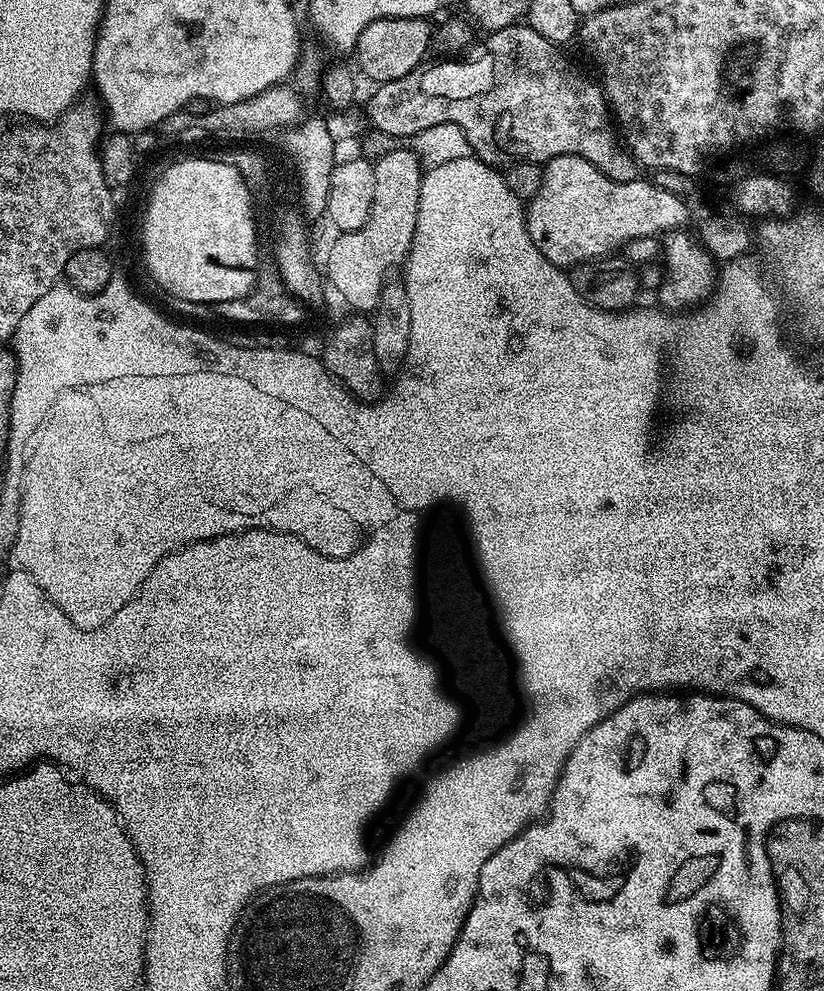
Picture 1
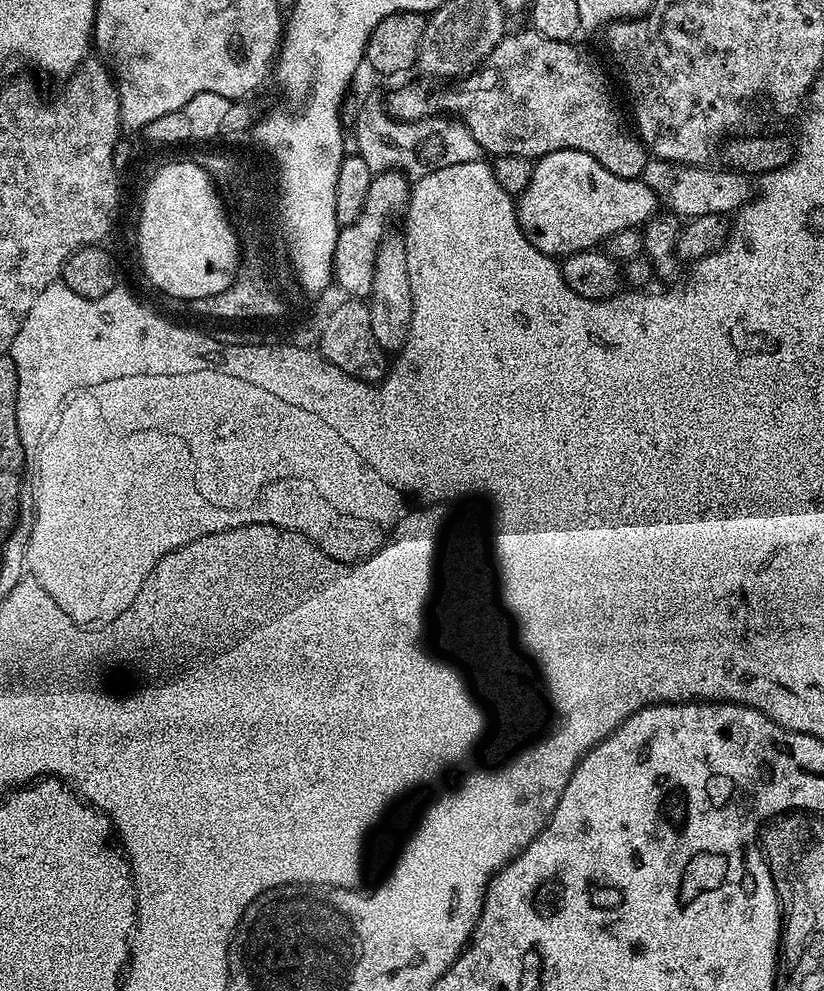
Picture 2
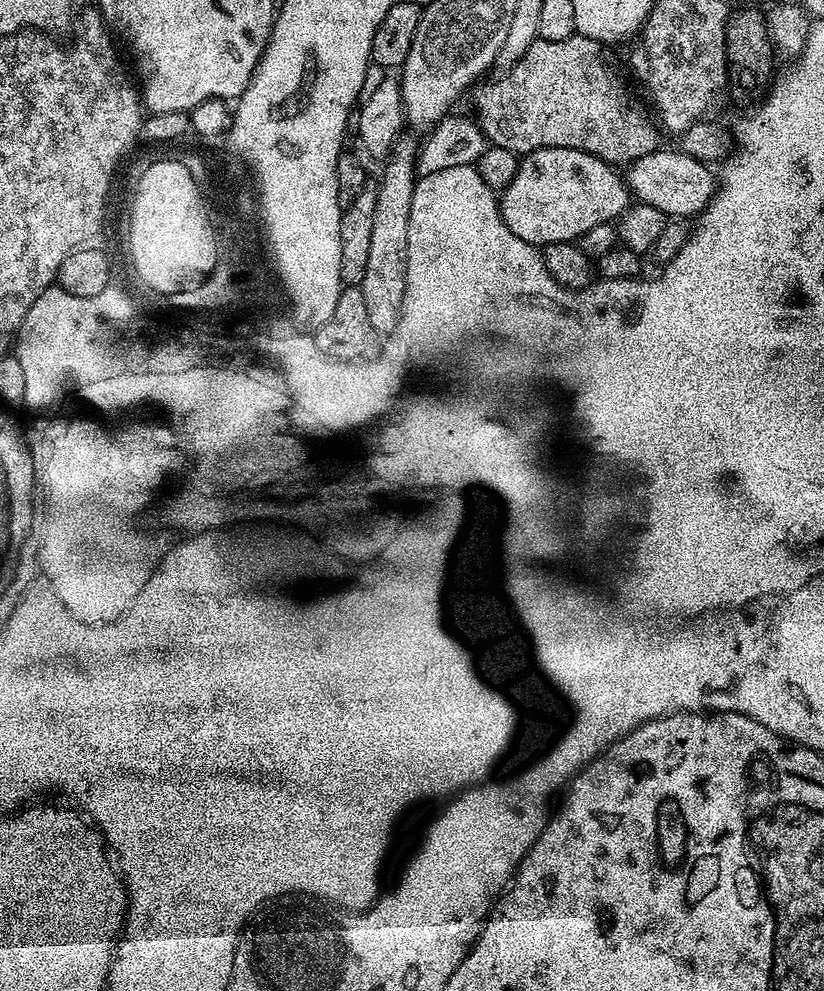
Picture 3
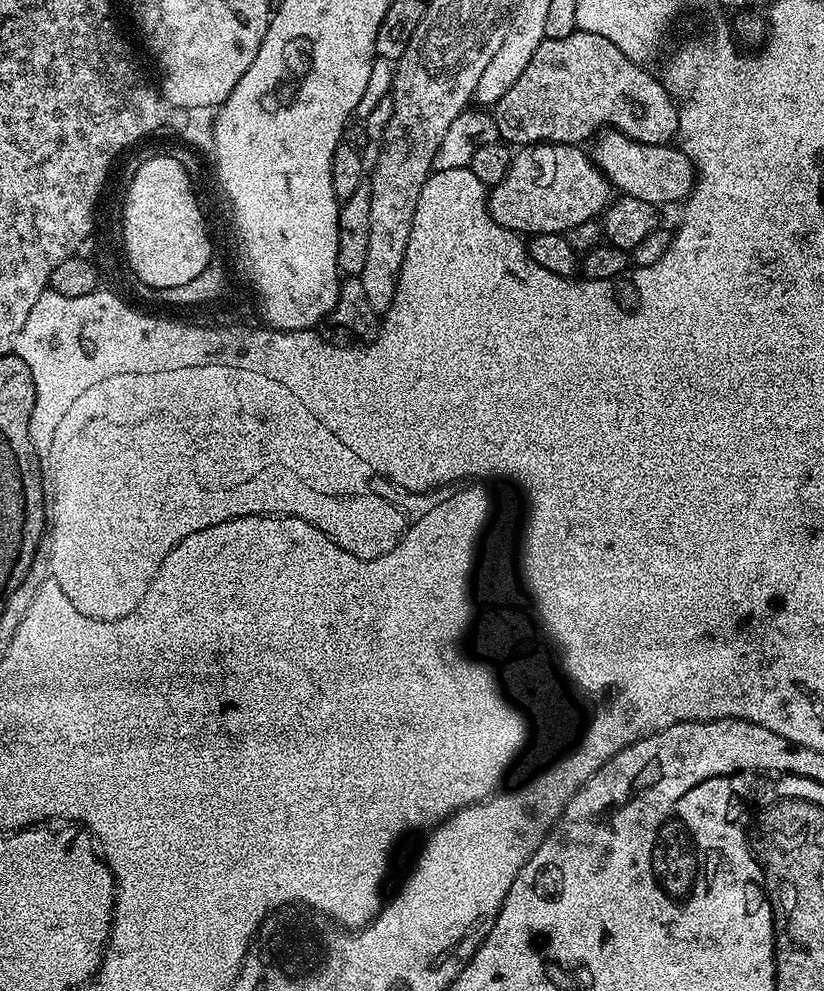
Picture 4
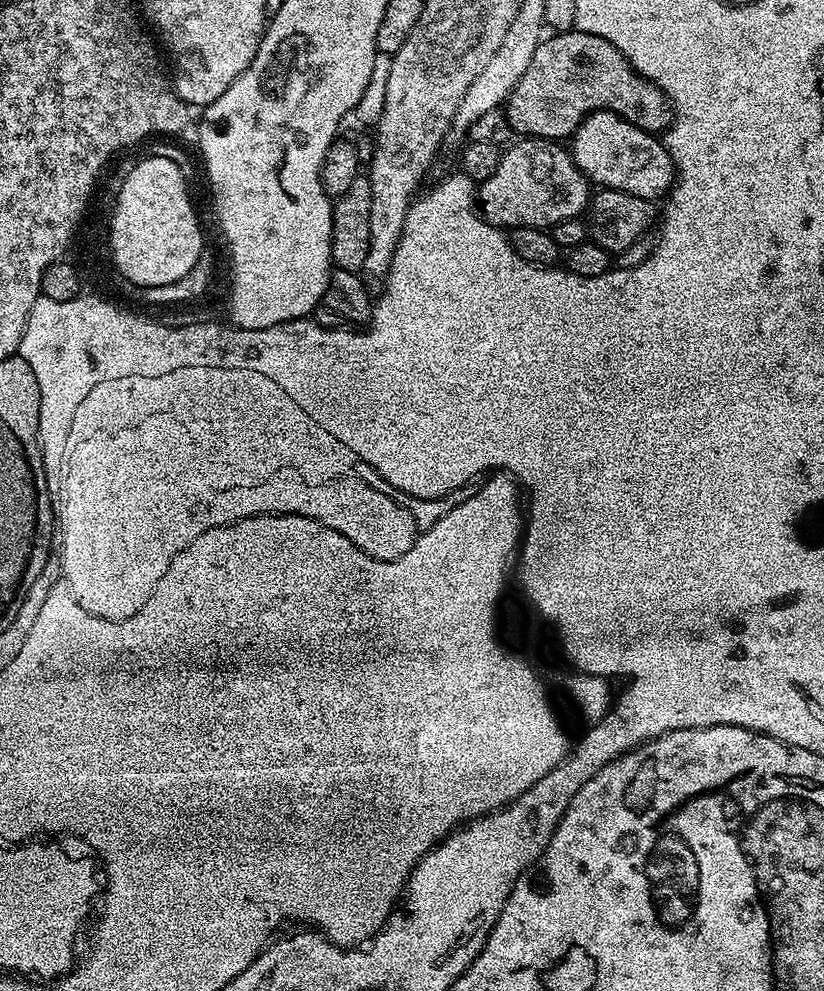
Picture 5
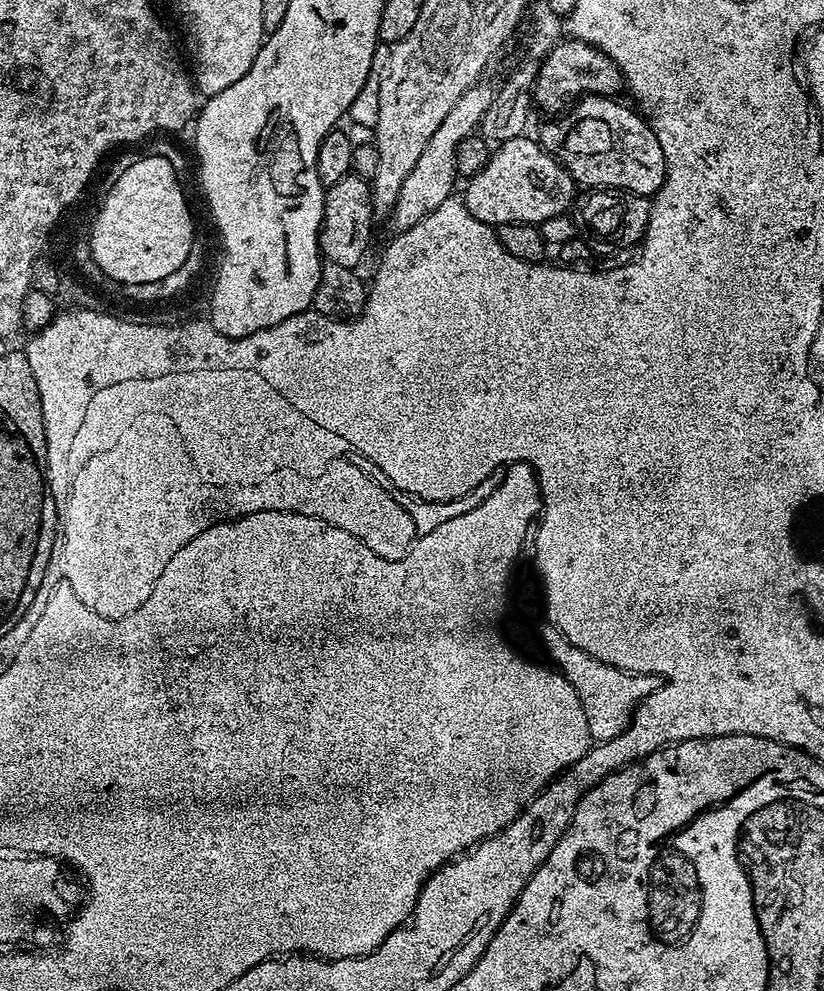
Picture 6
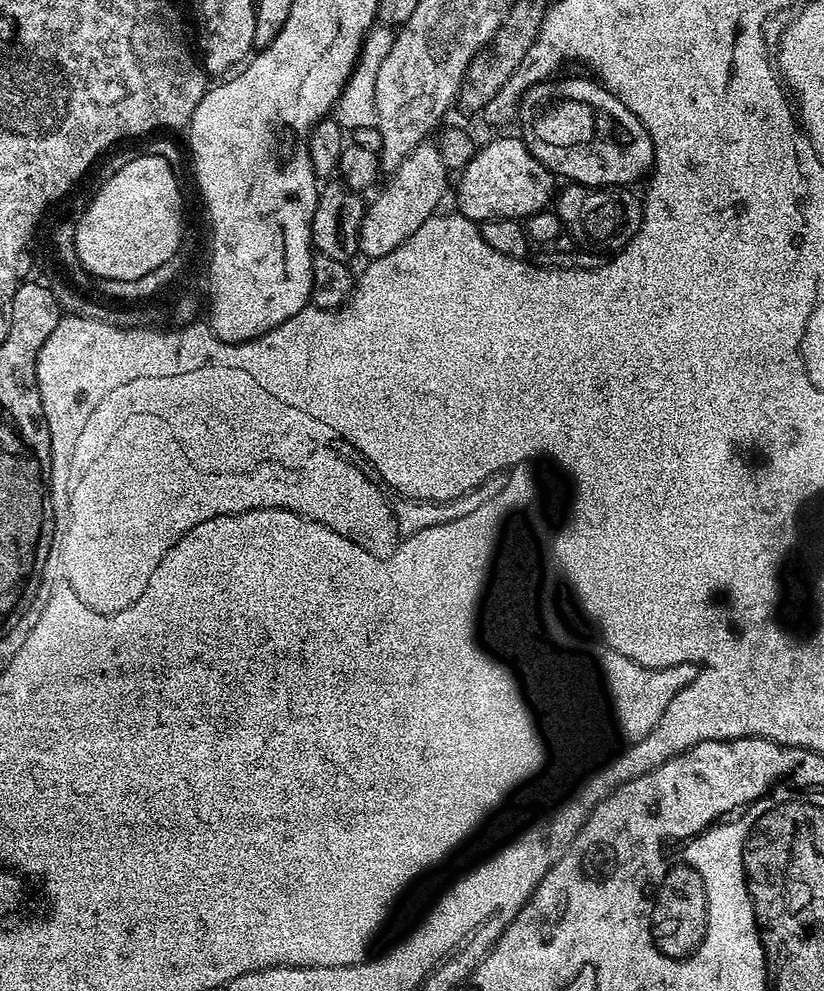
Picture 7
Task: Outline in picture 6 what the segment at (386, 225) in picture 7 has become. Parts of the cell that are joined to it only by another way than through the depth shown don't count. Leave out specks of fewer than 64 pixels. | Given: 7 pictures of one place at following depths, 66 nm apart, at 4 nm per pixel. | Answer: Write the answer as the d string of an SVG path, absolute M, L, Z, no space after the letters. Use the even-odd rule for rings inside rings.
M484 83L473 84L466 90L466 94L462 94L462 98L458 98L458 102L454 102L454 110L450 110L450 114L446 114L446 118L442 121L442 126L434 130L434 138L426 142L426 150L422 150L418 162L414 162L414 170L406 174L406 182L402 182L402 190L398 190L398 198L390 213L390 221L392 220L396 232L410 230L410 226L422 222L426 214L438 210L438 206L442 206L442 202L446 202L453 195L452 187L455 186L456 180L458 181L456 171L458 146L461 140L473 135L479 129L484 112L498 97L498 92Z

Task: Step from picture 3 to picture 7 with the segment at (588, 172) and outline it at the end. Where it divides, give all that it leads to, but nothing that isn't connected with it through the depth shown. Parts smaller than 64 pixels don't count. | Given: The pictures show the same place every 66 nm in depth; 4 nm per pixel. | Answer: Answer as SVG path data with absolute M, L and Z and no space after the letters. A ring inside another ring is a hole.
M519 135L500 136L497 140L490 141L489 144L481 143L476 149L474 158L470 158L465 168L459 169L458 176L460 176L460 181L457 184L455 181L454 184L456 204L460 207L457 209L459 215L465 216L467 220L483 222L506 218L507 220L523 221L536 212L545 211L554 200L553 172L546 165L540 164L538 158L534 158L534 154L530 154L530 150Z

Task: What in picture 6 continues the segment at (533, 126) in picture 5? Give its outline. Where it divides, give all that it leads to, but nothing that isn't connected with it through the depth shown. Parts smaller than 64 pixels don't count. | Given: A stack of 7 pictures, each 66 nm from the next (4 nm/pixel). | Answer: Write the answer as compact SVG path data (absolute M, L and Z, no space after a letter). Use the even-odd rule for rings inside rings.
M565 38L545 53L537 70L536 82L532 88L531 99L535 107L544 112L556 112L564 103L586 96L611 97L622 88L620 71L602 50L581 40Z

